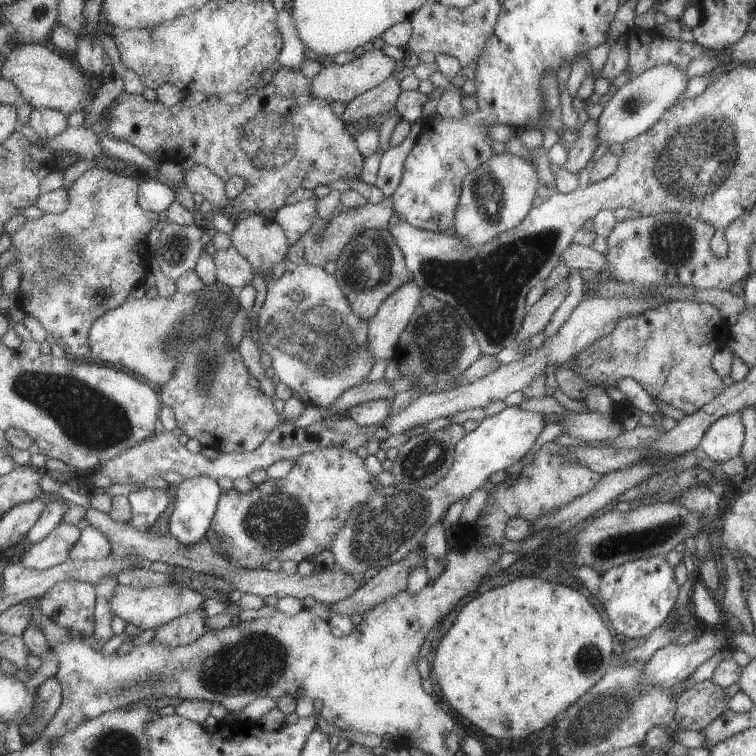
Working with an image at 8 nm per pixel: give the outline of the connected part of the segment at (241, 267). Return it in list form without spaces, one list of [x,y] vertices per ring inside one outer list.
[[[230,246],[224,250],[216,250],[212,257],[215,263],[216,282],[221,286],[238,291],[245,284],[250,284],[254,274],[253,268],[235,248]]]

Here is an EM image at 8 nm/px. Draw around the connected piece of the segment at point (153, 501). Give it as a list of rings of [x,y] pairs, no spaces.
[[[140,487],[127,497],[130,502],[129,524],[138,531],[153,530],[153,522],[169,504],[167,491],[162,489]]]

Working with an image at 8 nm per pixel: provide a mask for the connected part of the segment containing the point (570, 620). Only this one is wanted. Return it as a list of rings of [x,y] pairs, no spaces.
[[[522,577],[508,582],[504,586],[479,594],[460,608],[451,627],[437,643],[431,672],[437,676],[437,684],[439,684],[443,698],[447,700],[447,706],[453,708],[459,716],[469,720],[475,728],[480,728],[481,732],[486,735],[496,739],[512,739],[529,736],[531,732],[547,726],[559,712],[563,713],[563,710],[571,703],[575,703],[585,691],[588,691],[606,673],[610,664],[611,634],[605,628],[605,624],[601,622],[601,618],[595,614],[593,606],[587,602],[585,596],[581,596],[577,590],[573,590],[571,587],[561,586],[560,583],[546,582],[540,577]]]

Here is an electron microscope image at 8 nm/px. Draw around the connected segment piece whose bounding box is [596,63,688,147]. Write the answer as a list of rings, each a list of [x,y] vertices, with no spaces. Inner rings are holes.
[[[665,63],[648,68],[644,73],[624,83],[605,103],[596,120],[598,126],[596,139],[599,144],[606,144],[607,147],[613,143],[622,144],[622,142],[645,132],[669,105],[677,102],[687,81],[685,71]]]

